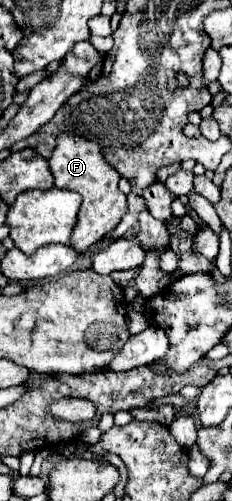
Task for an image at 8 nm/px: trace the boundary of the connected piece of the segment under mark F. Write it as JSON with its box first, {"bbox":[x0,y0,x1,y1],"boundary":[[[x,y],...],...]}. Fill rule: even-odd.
{"bbox":[48,132,126,252],"boundary":[[[70,132],[58,136],[56,148],[48,164],[54,174],[56,188],[74,190],[82,196],[78,222],[72,232],[72,248],[76,252],[84,252],[86,248],[102,240],[110,230],[114,230],[122,220],[122,216],[126,214],[126,196],[118,190],[120,174],[106,162],[102,148],[96,142],[88,142],[86,138]]]}

